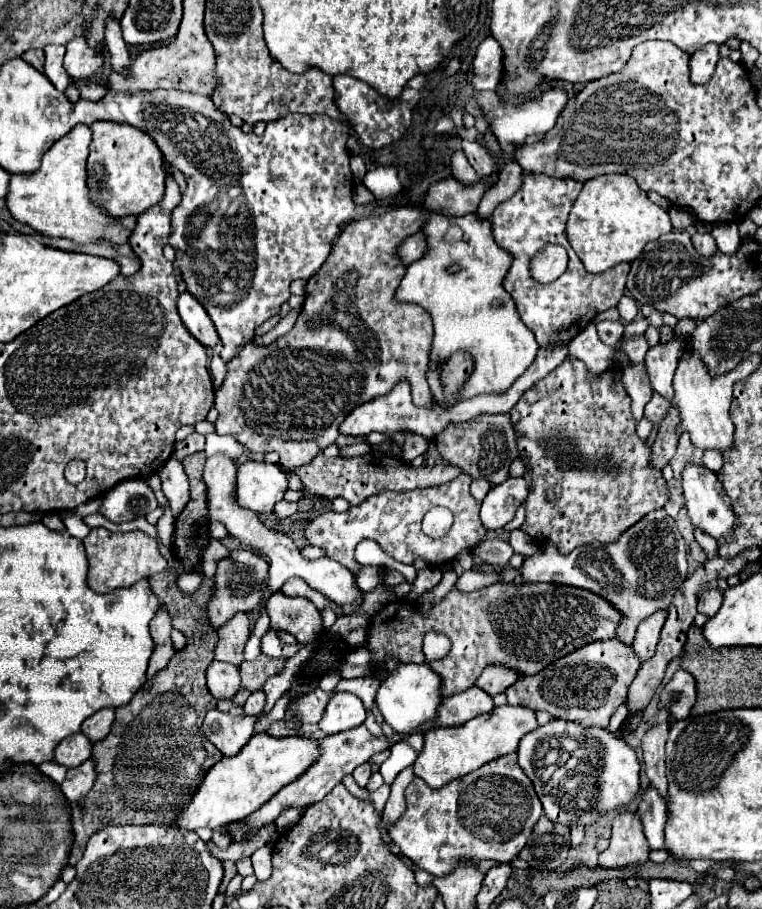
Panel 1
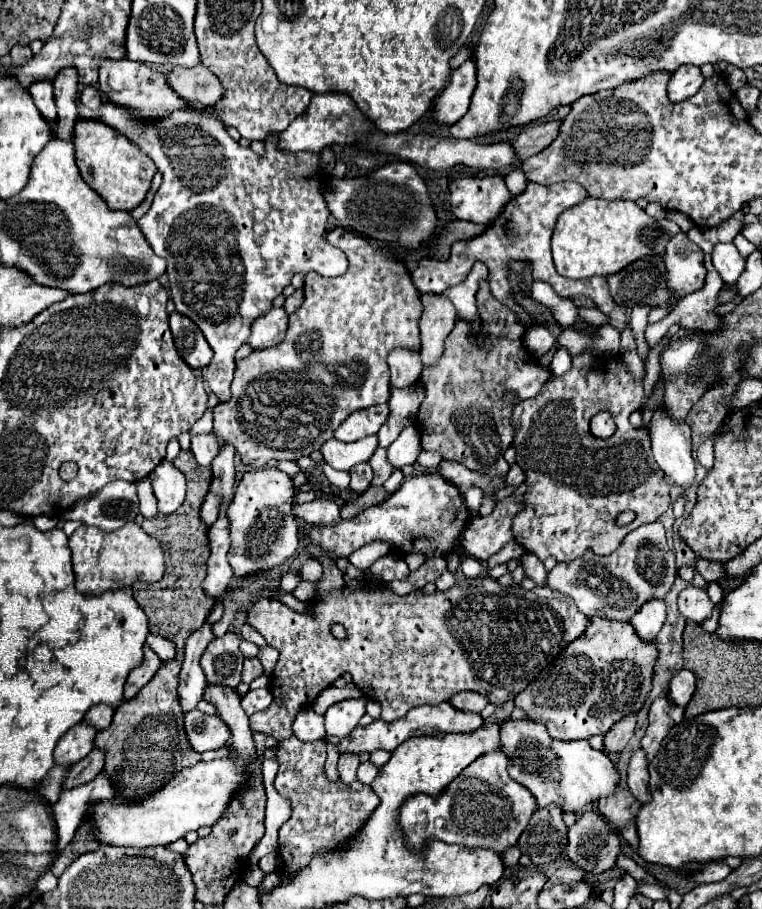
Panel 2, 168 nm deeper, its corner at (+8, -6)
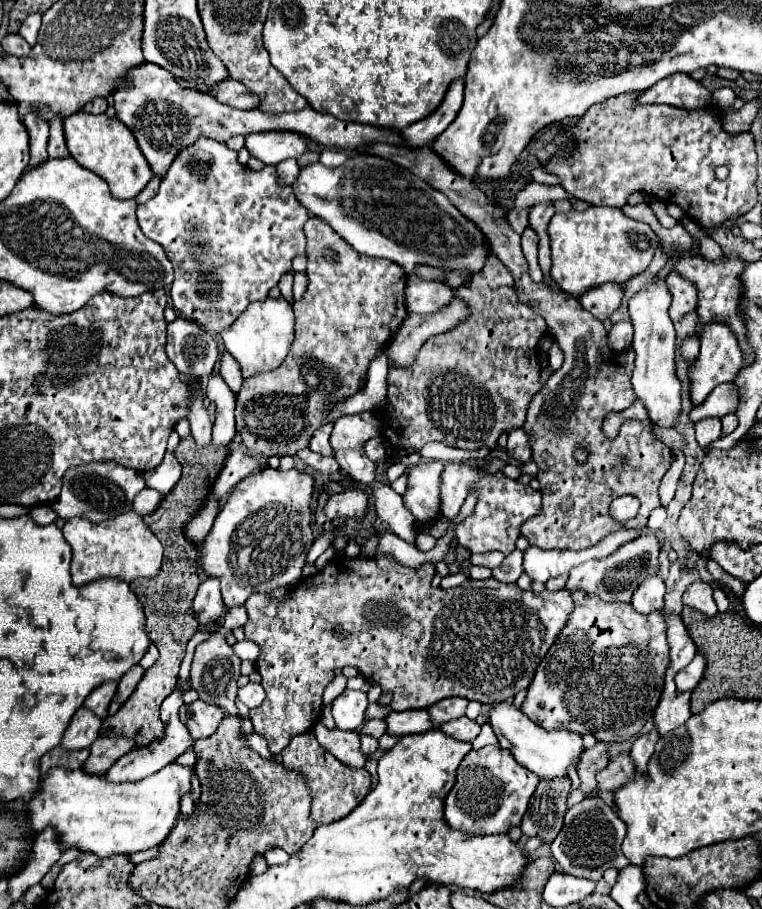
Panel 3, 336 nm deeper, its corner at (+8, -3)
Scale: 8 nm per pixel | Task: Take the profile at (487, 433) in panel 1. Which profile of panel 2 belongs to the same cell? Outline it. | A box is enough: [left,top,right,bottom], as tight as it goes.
[417,282,549,478]

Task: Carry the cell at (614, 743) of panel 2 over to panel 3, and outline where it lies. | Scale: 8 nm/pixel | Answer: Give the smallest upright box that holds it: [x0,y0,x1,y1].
[577,741,609,795]

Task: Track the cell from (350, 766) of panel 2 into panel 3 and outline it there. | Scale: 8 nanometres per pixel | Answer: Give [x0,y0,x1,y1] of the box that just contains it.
[313,723,365,769]

